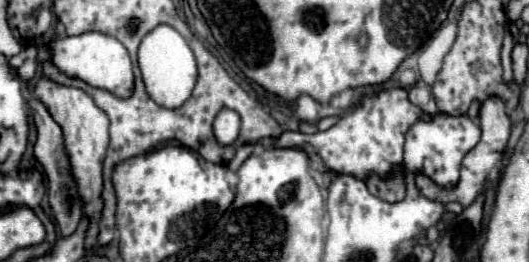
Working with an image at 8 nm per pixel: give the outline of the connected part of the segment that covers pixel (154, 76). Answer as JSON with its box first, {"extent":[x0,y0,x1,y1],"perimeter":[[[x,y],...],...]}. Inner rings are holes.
{"extent":[138,25,198,109],"perimeter":[[[158,25],[154,31],[150,31],[138,49],[138,65],[142,71],[142,79],[146,85],[148,95],[162,107],[176,109],[192,95],[192,89],[198,79],[194,53],[190,51],[186,39],[170,25]]]}

